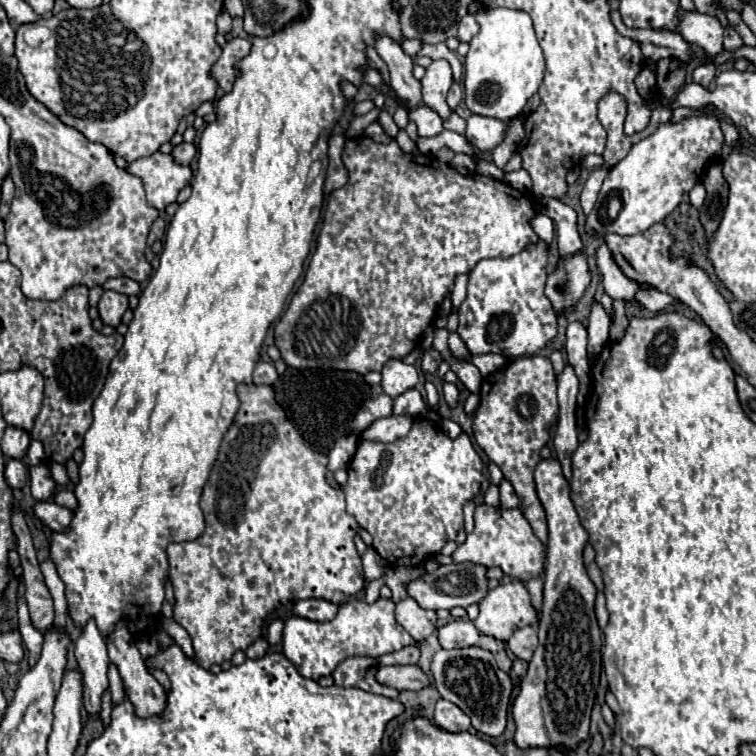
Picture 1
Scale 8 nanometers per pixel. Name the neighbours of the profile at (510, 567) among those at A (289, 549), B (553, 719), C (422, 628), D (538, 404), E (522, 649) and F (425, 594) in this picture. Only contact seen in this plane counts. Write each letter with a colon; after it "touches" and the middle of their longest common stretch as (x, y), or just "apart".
A: apart
B: touches (545, 559)
C: apart
D: touches (530, 525)
E: apart
F: touches (471, 561)

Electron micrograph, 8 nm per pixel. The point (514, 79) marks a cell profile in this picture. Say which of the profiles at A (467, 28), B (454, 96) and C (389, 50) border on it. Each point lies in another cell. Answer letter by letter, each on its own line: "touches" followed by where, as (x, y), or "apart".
A: touches (478, 28)
B: touches (463, 90)
C: apart

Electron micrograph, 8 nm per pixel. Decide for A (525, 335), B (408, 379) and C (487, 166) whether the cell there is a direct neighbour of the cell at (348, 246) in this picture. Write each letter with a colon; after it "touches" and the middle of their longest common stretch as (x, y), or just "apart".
A: touches (503, 258)
B: touches (388, 360)
C: touches (489, 176)

